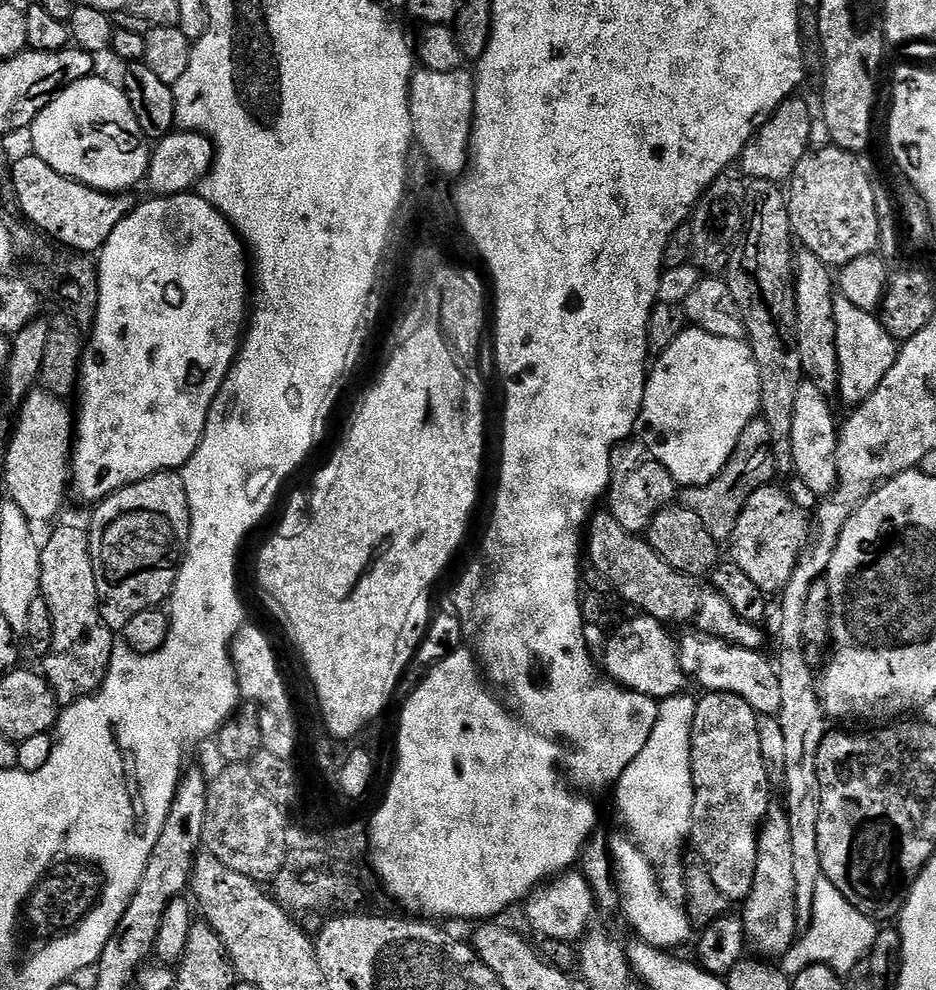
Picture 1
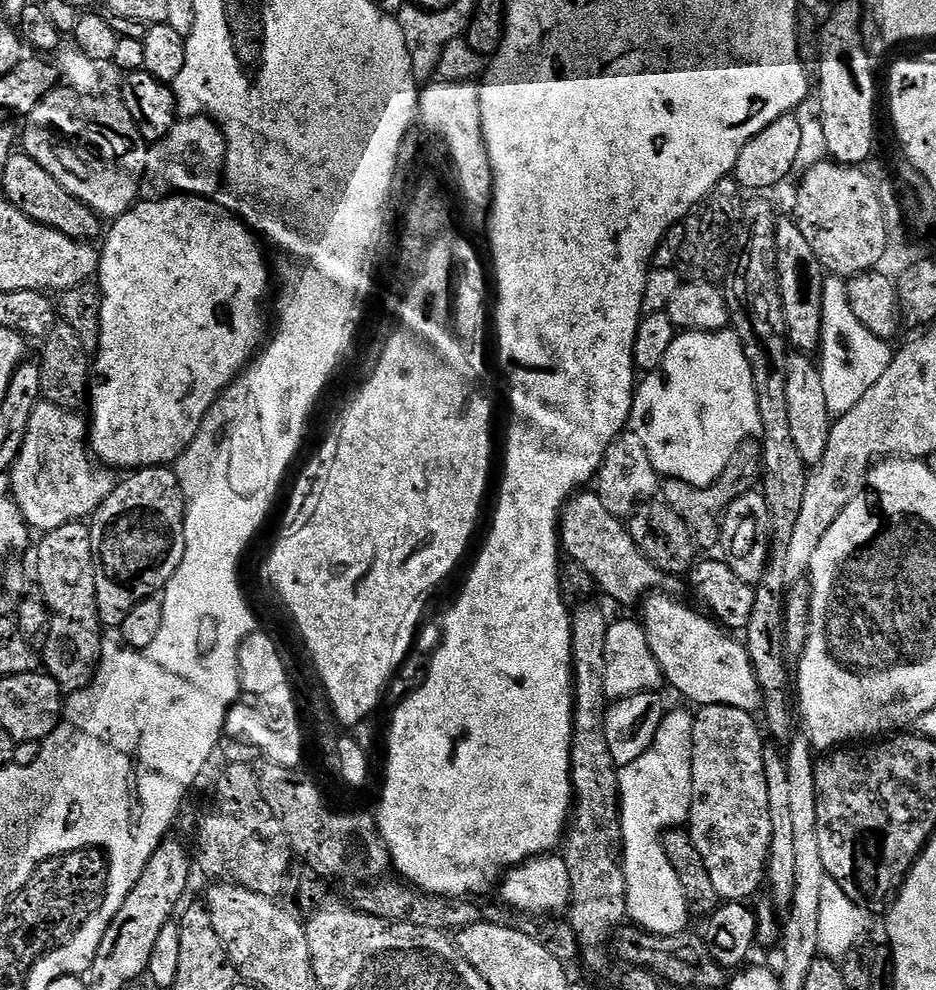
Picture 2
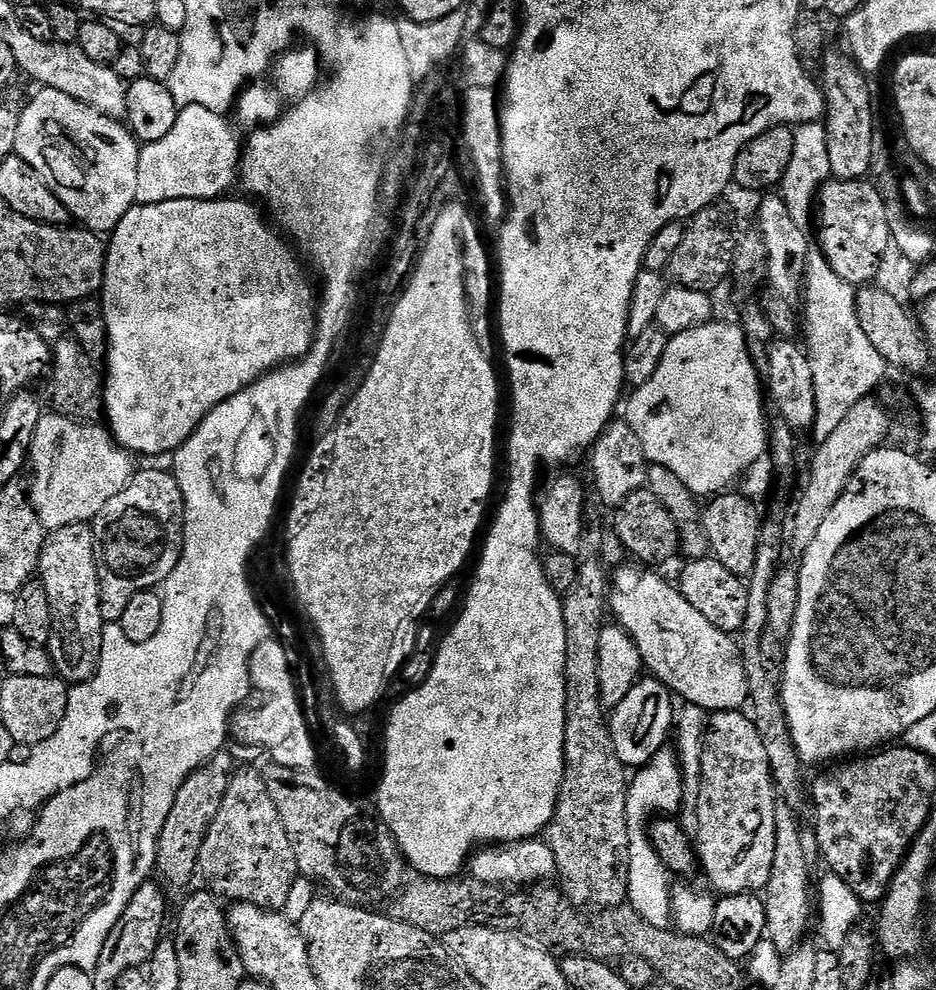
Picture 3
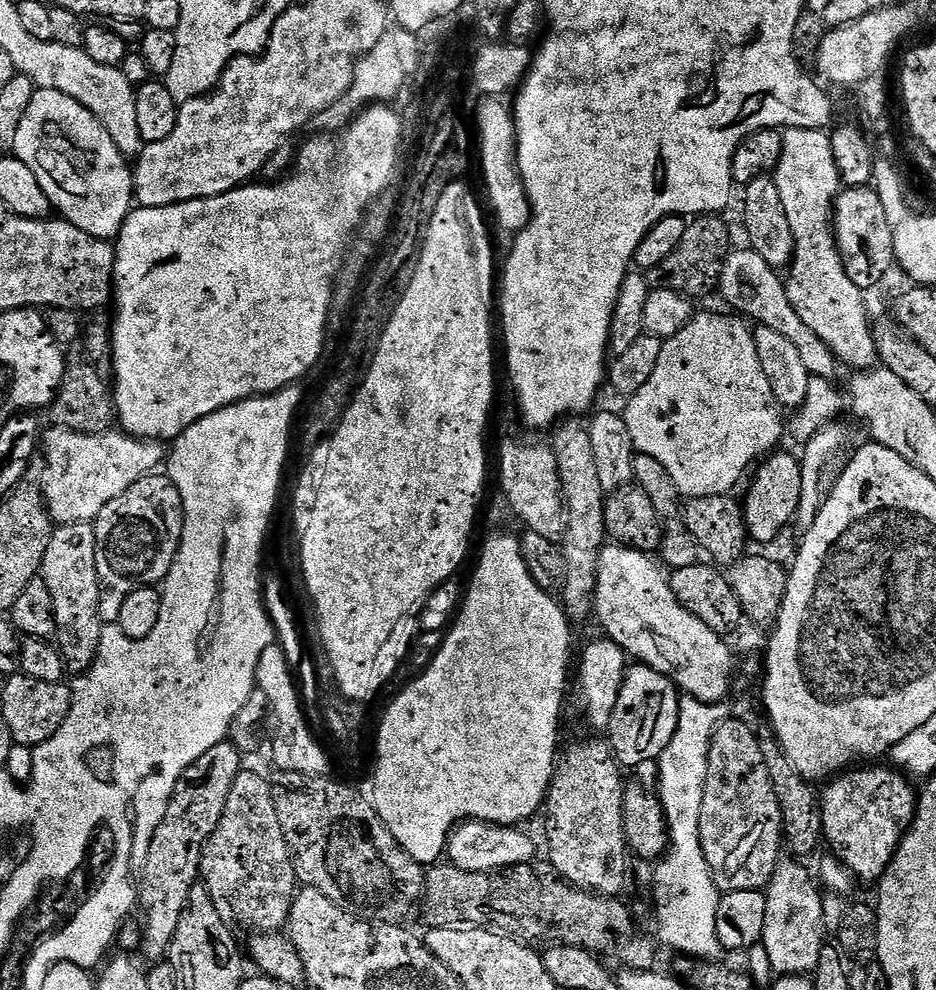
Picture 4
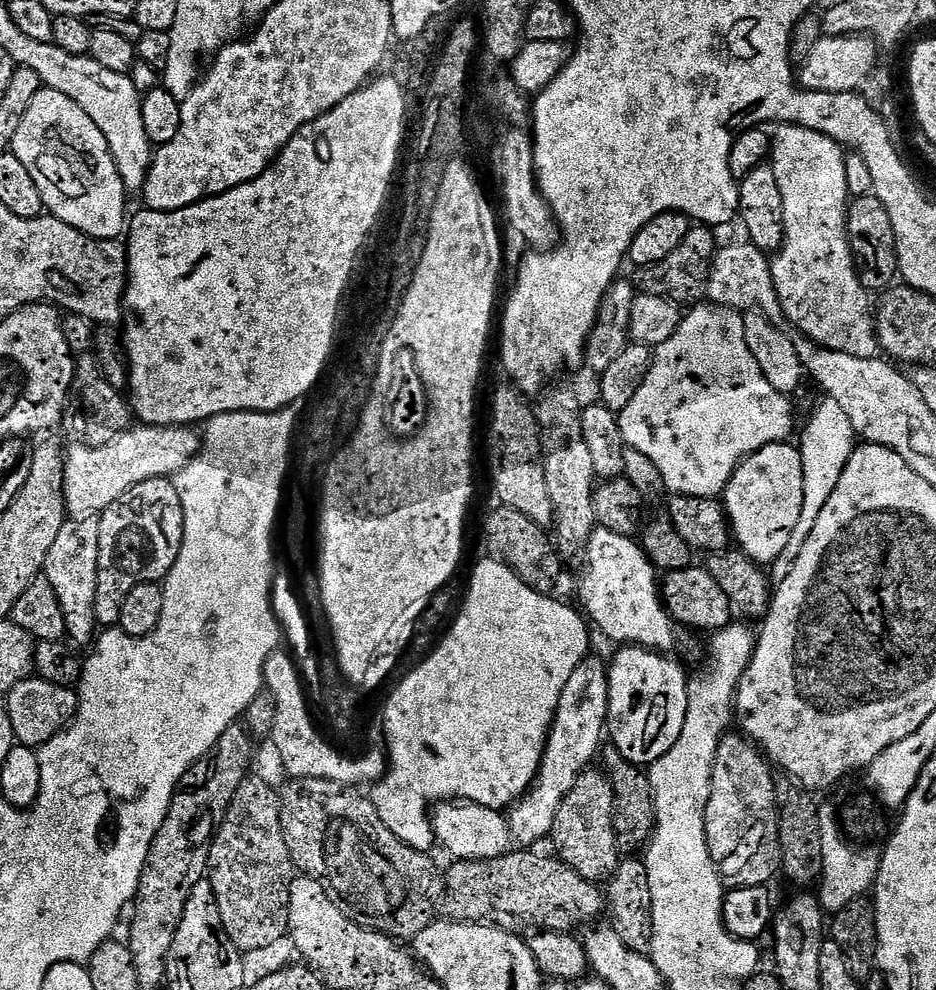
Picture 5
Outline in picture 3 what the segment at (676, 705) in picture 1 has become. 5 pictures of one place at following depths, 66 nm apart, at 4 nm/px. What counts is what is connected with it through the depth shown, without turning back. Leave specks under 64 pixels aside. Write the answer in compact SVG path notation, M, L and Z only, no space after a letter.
M668 746L662 747L660 751L652 755L652 759L647 761L643 767L644 769L636 777L631 777L628 794L624 797L625 813L628 815L627 903L646 922L659 928L668 928L672 917L674 884L670 879L668 867L658 858L646 829L653 818L659 817L661 814L676 814L680 803L684 800L683 778L685 779L685 777L682 775L682 765L677 753Z

